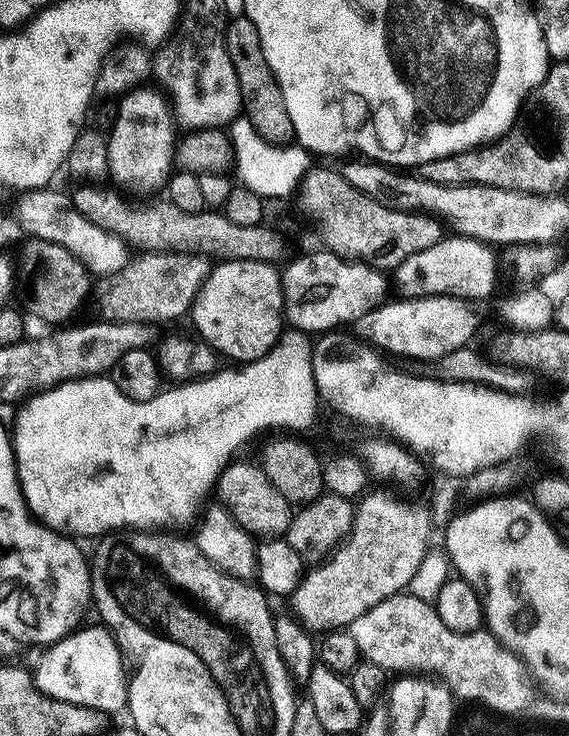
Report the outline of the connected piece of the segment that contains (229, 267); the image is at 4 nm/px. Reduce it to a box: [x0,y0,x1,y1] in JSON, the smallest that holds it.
[190,260,285,363]

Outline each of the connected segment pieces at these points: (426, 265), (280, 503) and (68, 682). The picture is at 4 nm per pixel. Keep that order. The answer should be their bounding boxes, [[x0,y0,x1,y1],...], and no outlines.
[[396,234,496,302],[214,463,293,537],[34,626,129,714]]

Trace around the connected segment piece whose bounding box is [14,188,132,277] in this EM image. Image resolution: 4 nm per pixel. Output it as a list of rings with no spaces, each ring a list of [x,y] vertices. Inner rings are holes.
[[[43,188],[37,190],[25,191],[16,204],[14,217],[23,227],[25,233],[37,240],[49,241],[52,244],[61,245],[64,249],[70,250],[70,254],[74,254],[85,266],[89,273],[96,276],[112,276],[114,273],[120,273],[127,266],[132,258],[132,252],[129,245],[124,240],[118,238],[109,231],[102,230],[100,226],[95,226],[94,222],[90,222],[80,211],[73,207],[69,197],[58,192],[52,191],[52,188]]]

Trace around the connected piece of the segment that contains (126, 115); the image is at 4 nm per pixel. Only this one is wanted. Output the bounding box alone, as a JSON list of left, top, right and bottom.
[107,86,178,193]

